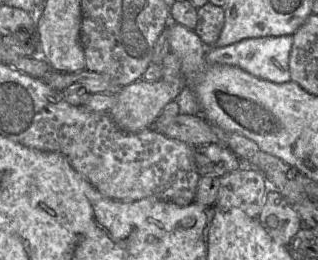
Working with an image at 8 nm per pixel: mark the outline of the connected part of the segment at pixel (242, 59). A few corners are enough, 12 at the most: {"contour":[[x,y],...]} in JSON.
{"contour":[[293,35],[207,46],[206,62],[291,80]]}

